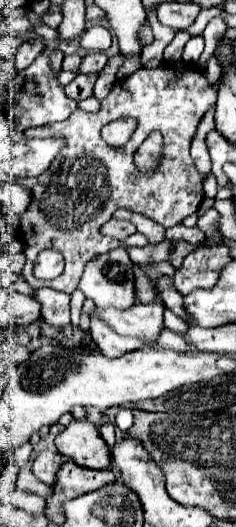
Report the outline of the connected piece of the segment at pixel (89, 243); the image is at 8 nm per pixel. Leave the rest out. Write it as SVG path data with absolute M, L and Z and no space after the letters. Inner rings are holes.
M168 63L158 69L142 67L132 77L114 83L110 95L100 103L98 113L76 109L66 121L24 131L28 137L60 137L66 143L60 155L56 155L56 163L52 163L44 175L18 179L20 185L28 187L32 193L30 207L20 213L16 229L16 237L22 241L22 253L26 255L22 275L30 287L50 287L72 293L78 287L84 265L90 259L122 245L120 241L100 233L100 227L110 221L114 211L120 207L140 211L166 229L180 225L184 217L198 211L204 201L204 177L192 163L190 143L204 113L216 105L218 85L220 83L208 85L206 75L194 67L186 67L180 79ZM120 117L134 117L138 125L130 141L116 149L100 139L100 129ZM152 131L162 133L166 147L162 149L156 171L142 173L134 165L134 153ZM42 249L56 249L64 255L66 269L54 281L38 281L32 275L32 263Z

